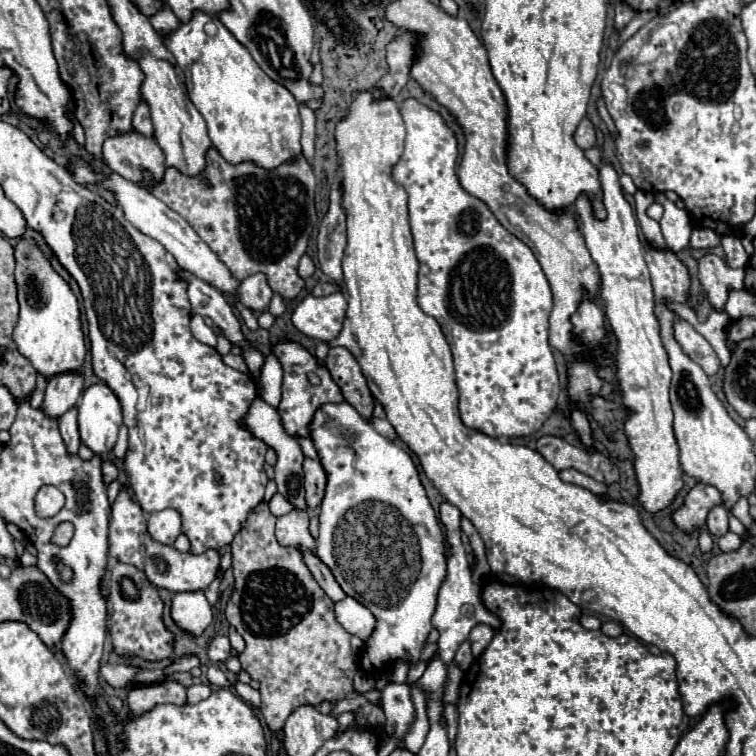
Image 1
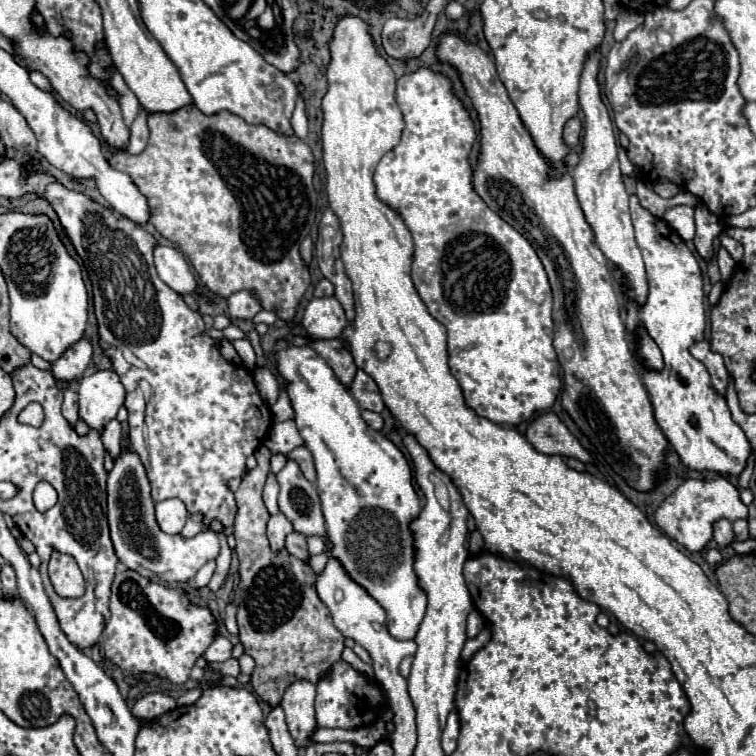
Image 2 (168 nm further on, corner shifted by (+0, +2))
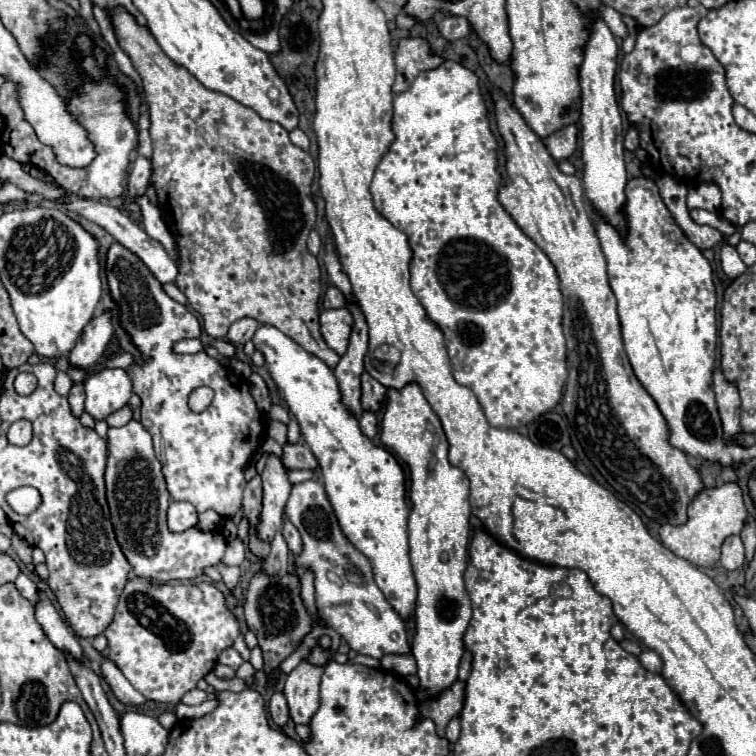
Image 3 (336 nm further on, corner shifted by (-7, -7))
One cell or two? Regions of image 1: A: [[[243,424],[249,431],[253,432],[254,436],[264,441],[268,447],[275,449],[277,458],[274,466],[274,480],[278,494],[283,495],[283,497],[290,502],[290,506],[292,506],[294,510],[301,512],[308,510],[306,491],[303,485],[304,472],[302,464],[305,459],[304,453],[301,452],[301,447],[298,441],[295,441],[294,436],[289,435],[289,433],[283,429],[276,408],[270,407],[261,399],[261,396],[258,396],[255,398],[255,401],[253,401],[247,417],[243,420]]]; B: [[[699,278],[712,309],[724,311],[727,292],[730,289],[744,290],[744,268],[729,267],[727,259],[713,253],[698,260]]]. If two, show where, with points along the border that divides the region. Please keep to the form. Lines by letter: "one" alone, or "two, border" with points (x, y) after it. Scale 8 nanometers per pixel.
A: one
B: one

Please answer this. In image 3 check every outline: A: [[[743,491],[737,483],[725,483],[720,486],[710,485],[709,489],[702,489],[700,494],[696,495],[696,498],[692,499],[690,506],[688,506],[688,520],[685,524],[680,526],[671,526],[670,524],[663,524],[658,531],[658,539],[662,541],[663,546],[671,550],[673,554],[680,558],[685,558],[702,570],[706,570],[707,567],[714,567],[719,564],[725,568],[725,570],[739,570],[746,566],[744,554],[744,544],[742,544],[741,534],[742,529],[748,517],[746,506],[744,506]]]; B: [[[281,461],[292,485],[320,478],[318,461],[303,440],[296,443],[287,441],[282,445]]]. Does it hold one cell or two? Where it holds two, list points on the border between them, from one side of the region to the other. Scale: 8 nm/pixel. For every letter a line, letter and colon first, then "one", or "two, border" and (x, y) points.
A: two, border (738, 535), (730, 535), (721, 544), (718, 563)
B: two, border (317, 468), (289, 469), (287, 471)

